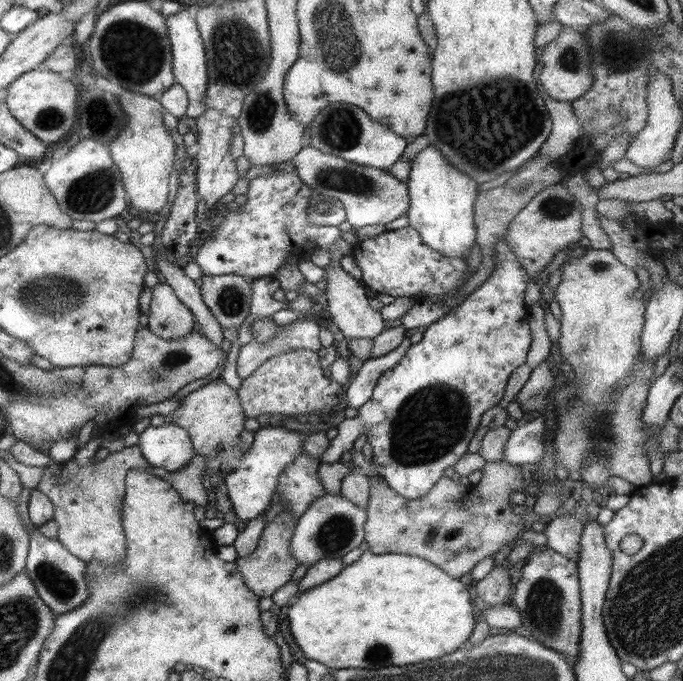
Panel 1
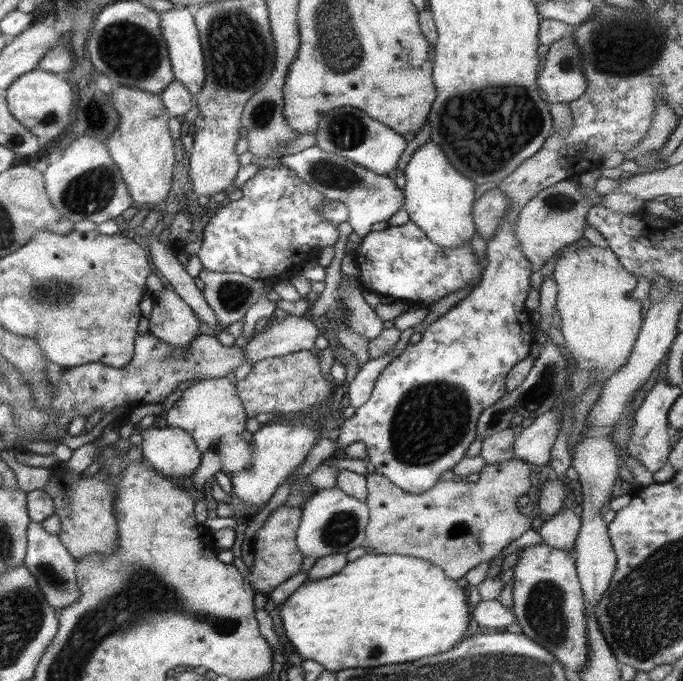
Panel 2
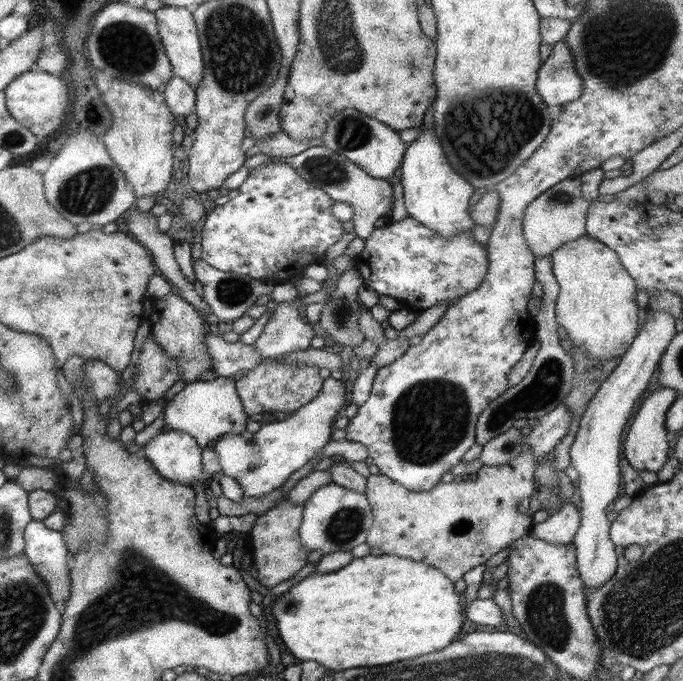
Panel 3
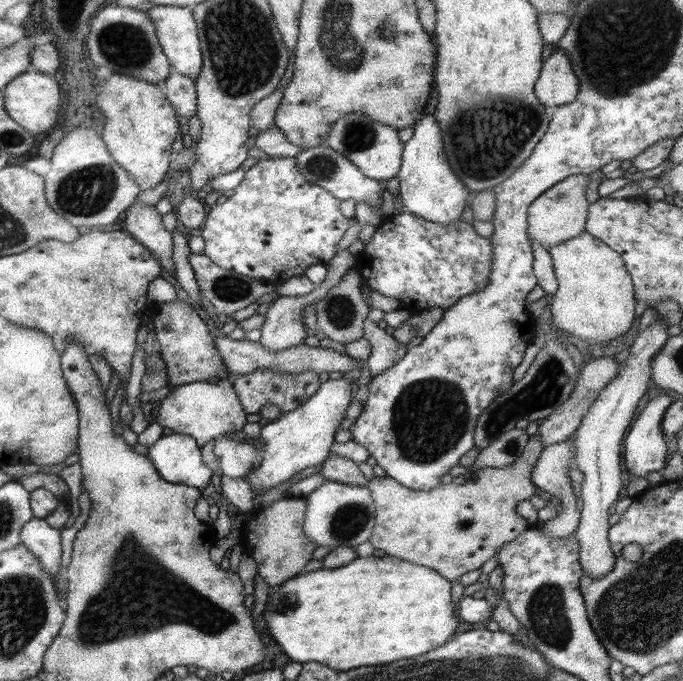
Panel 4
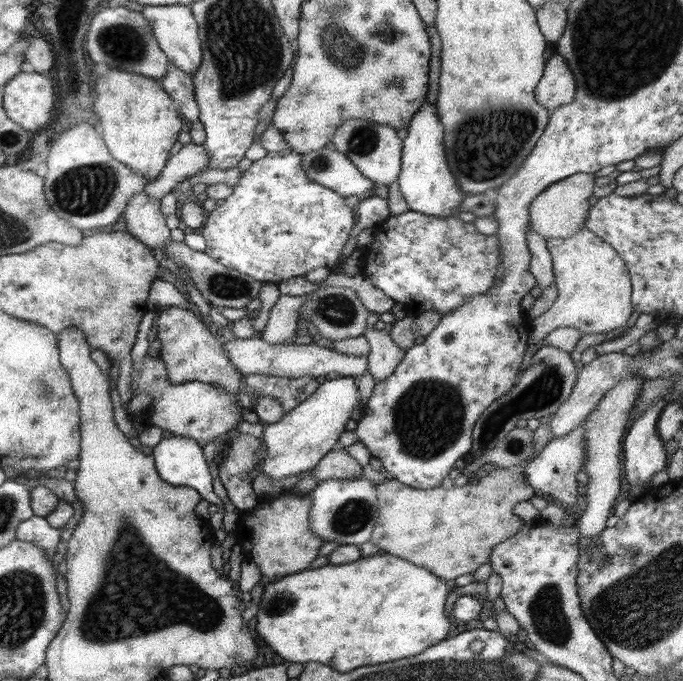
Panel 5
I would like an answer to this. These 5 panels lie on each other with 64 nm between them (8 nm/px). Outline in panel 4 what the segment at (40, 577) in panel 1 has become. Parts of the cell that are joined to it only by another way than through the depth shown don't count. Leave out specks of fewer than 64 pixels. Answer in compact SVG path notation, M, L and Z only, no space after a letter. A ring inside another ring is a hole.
M31 517L19 530L19 542L25 544L27 550L39 560L41 570L53 577L59 569L61 545L60 529L51 528L44 519Z

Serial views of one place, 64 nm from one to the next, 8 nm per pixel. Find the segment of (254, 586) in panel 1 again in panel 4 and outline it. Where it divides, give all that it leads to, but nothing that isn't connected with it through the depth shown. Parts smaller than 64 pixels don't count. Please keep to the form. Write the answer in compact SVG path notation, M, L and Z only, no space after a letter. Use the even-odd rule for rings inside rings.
M285 496L269 507L254 511L257 533L244 534L241 543L247 544L251 558L257 566L257 574L263 578L269 588L275 588L287 578L301 572L301 568L311 559L317 544L309 542L303 534L303 521L305 520L306 500L295 500Z

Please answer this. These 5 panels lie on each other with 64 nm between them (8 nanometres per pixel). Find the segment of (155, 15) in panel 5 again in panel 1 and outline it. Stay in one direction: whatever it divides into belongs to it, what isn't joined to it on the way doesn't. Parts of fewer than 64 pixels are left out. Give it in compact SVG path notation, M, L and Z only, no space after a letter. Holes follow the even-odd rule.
M186 8L179 9L175 14L165 16L165 27L171 47L172 73L175 83L180 84L187 94L186 117L197 119L203 112L203 96L207 86L207 65L205 64L205 49L196 27L196 22L191 18Z

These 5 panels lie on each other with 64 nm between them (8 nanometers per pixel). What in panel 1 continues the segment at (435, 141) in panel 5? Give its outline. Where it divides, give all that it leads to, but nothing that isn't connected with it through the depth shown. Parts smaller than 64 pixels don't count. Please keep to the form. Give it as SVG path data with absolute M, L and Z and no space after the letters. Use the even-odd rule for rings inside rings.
M429 145L412 158L406 183L408 225L421 236L425 246L447 258L465 258L475 240L472 208L477 193L476 182L453 167L437 148Z

